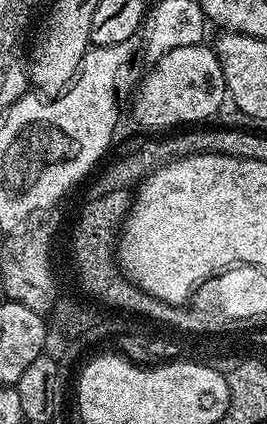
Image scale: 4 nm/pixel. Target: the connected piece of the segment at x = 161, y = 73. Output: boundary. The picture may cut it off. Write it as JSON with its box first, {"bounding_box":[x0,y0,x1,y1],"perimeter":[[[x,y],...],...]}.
{"bounding_box":[132,44,228,132],"perimeter":[[[201,44],[198,46],[183,46],[182,48],[174,48],[170,52],[166,52],[161,58],[155,59],[151,63],[152,71],[149,72],[148,75],[145,76],[144,79],[140,82],[140,87],[136,90],[136,103],[132,106],[132,114],[136,117],[136,122],[140,126],[145,126],[145,131],[148,132],[168,132],[173,128],[188,128],[193,124],[204,124],[207,118],[215,119],[217,115],[219,115],[220,111],[225,109],[226,99],[228,98],[228,89],[226,88],[226,80],[222,76],[222,64],[218,60],[218,56],[216,55],[215,49],[211,45]]]}

